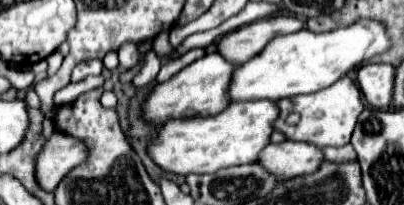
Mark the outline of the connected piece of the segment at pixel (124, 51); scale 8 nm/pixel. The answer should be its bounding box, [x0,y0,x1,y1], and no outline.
[119,44,139,70]

